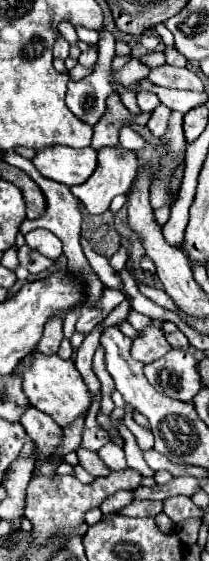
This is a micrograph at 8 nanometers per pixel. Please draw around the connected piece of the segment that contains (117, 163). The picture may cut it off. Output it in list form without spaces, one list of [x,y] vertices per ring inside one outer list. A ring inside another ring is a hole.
[[[121,144],[105,146],[103,150],[97,152],[95,172],[83,184],[71,186],[71,192],[73,192],[75,198],[81,200],[81,204],[87,208],[89,214],[103,214],[117,194],[127,194],[129,192],[131,182],[135,180],[135,174],[137,174],[137,166],[139,166],[139,160],[137,160],[135,150],[127,150]]]

